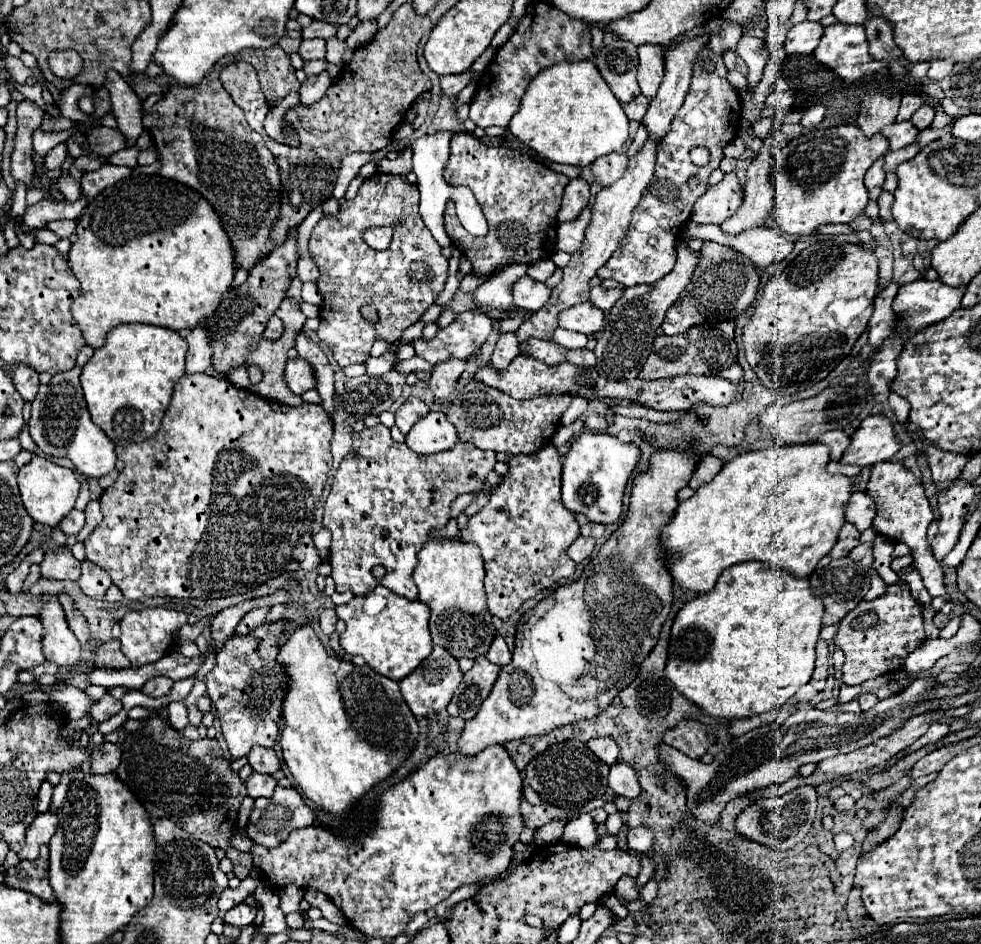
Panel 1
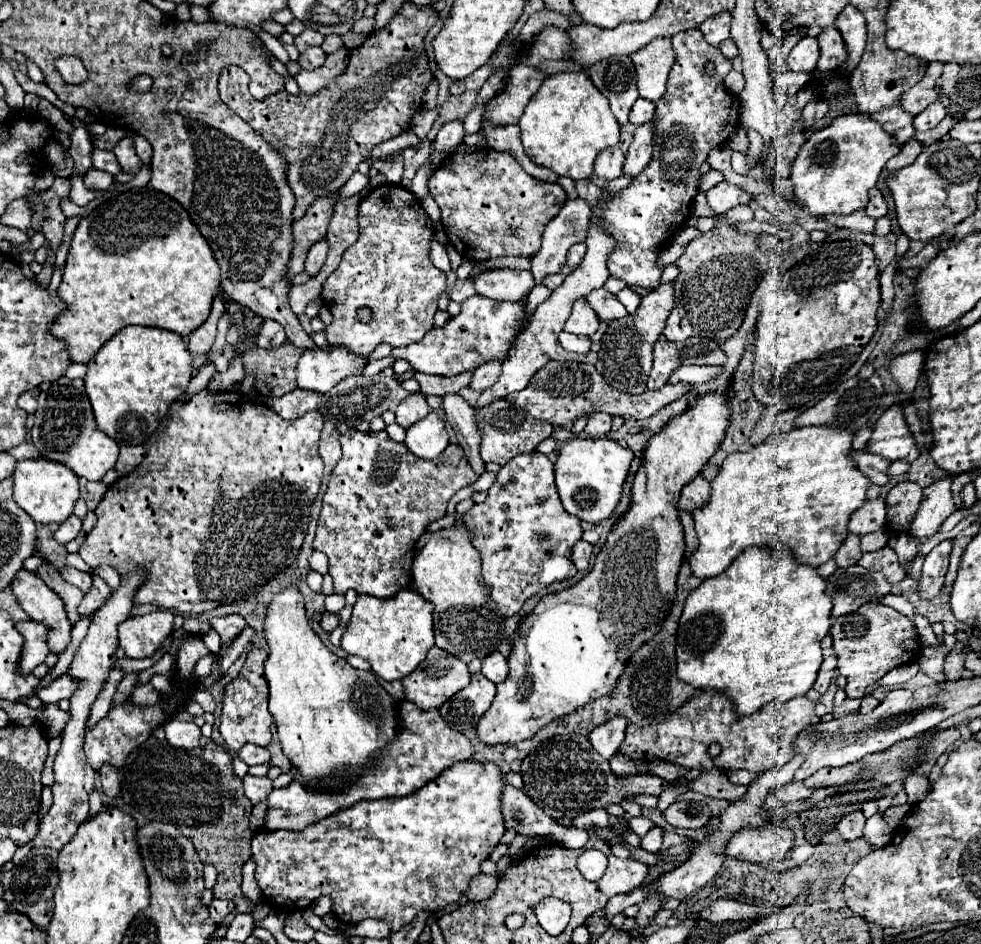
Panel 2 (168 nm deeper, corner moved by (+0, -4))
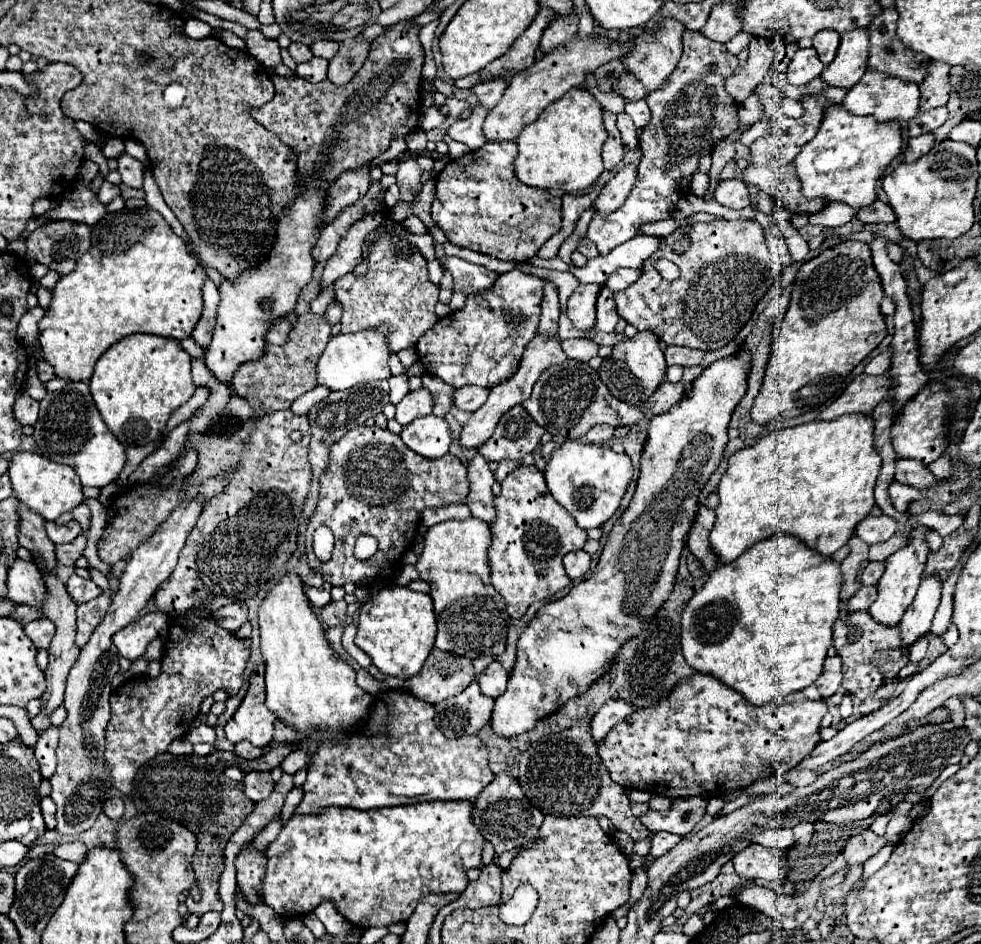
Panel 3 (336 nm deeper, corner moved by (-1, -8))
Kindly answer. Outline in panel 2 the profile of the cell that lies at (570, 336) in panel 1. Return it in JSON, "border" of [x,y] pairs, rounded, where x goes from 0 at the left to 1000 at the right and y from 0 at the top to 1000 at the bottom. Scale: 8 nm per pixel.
{"border":[[[571,352],[571,364],[579,373],[599,373],[601,371],[601,358],[599,356],[587,356],[581,352]]]}

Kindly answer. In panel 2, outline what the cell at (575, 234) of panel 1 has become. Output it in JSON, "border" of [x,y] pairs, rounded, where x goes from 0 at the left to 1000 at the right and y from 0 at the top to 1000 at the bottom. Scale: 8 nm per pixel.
{"border":[[[589,256],[589,258],[585,258],[585,261],[579,265],[577,280],[579,280],[581,284],[587,284],[587,282],[593,278],[595,269],[597,269],[597,258],[595,258],[595,256]]]}

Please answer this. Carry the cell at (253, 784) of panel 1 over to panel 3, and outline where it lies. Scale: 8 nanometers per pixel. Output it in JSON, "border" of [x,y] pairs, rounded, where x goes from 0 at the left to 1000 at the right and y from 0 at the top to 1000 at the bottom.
{"border":[[[252,818],[248,824],[248,831],[250,831],[252,845],[258,850],[270,847],[270,843],[274,843],[280,833],[274,818]]]}

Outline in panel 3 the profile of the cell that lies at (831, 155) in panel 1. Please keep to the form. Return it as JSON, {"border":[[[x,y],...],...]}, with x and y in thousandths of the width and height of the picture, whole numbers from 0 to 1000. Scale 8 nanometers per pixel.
{"border":[[[845,110],[839,121],[835,140],[823,150],[810,167],[810,182],[823,210],[841,208],[845,214],[861,214],[876,222],[886,218],[894,206],[894,191],[918,161],[918,138],[914,129],[894,129],[890,123],[870,123],[857,110]]]}

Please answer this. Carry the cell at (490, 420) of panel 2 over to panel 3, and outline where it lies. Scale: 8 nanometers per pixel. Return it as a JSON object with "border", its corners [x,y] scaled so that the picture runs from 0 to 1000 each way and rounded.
{"border":[[[533,430],[519,434],[505,453],[505,460],[488,475],[488,481],[494,487],[531,487],[535,481],[543,479],[549,472],[554,453],[541,445]]]}

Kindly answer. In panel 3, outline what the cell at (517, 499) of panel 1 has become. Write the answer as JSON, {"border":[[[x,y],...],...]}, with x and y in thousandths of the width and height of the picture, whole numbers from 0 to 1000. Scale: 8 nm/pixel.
{"border":[[[529,494],[511,511],[511,517],[505,530],[507,553],[501,557],[501,621],[515,633],[519,653],[531,655],[539,640],[562,633],[582,617],[574,602],[574,589],[592,583],[598,574],[598,564],[564,530],[547,494]]]}

